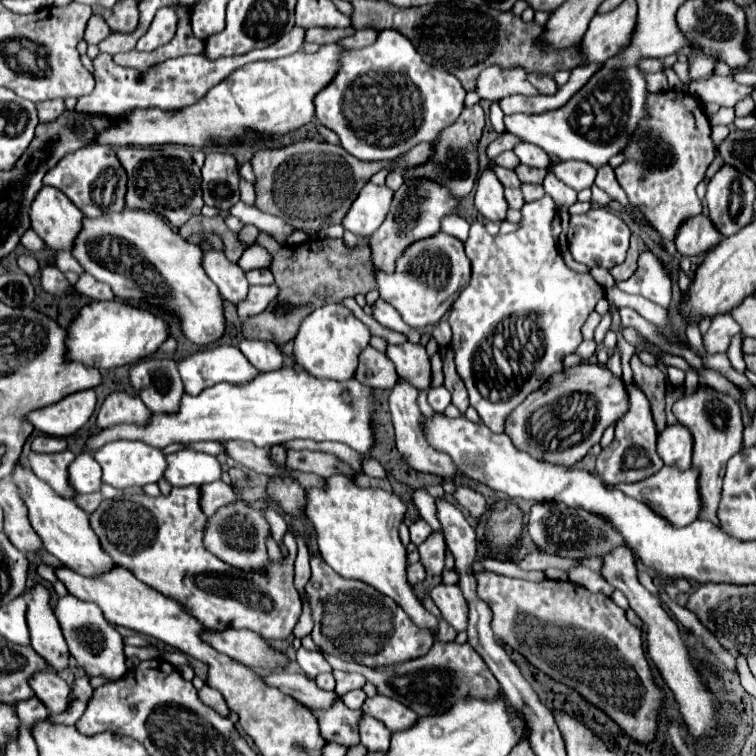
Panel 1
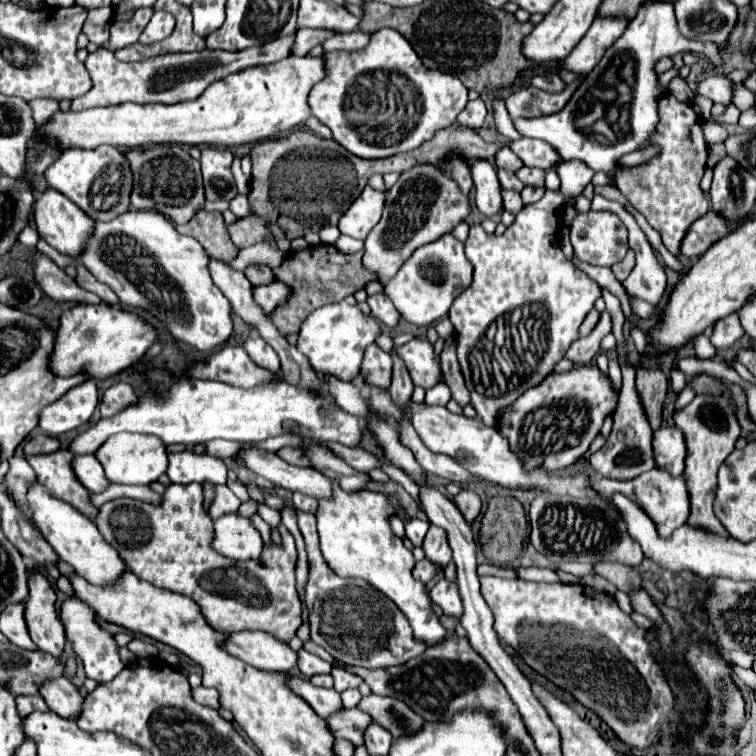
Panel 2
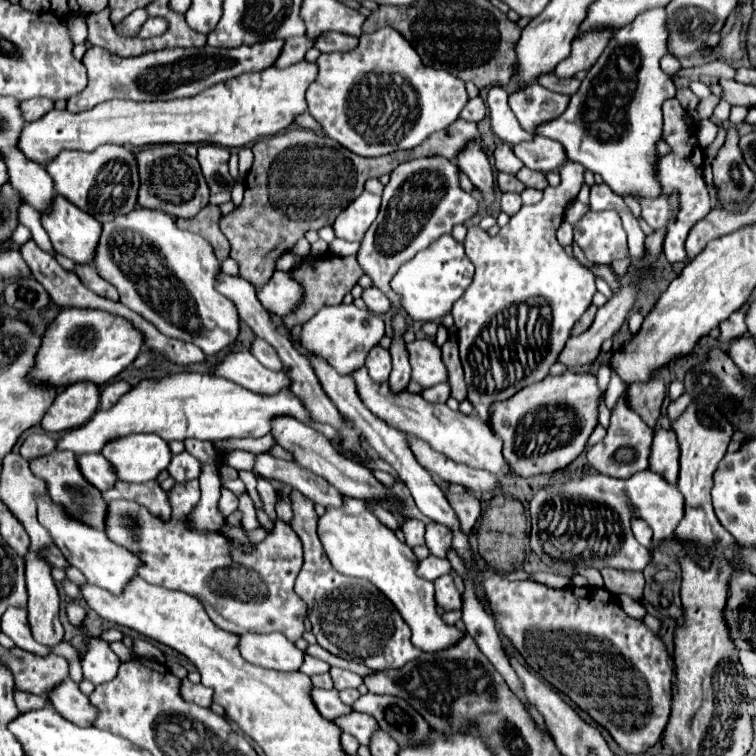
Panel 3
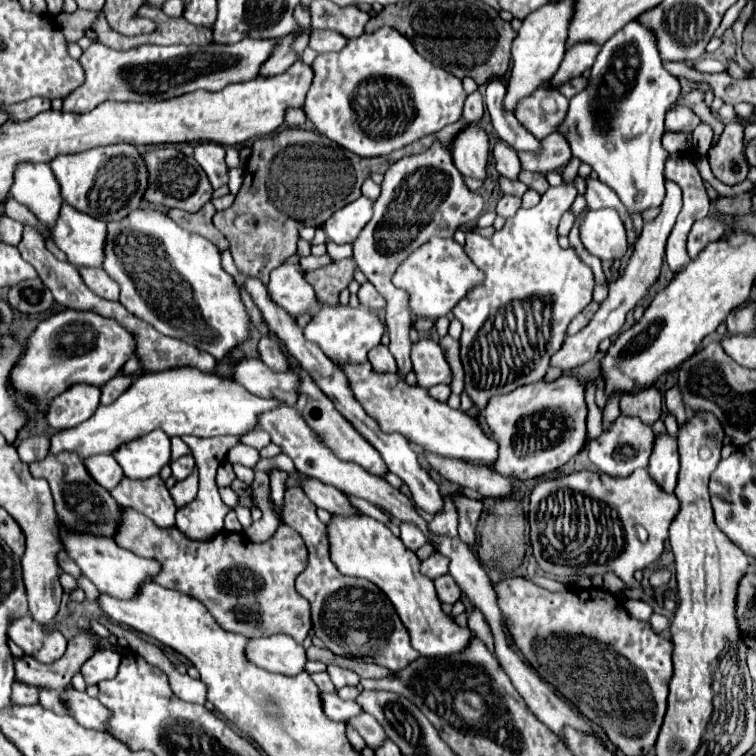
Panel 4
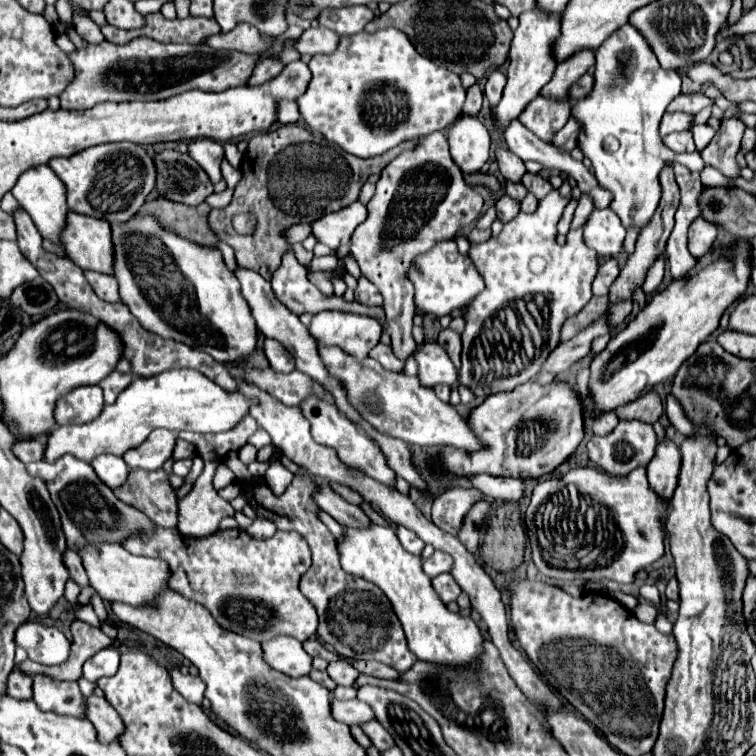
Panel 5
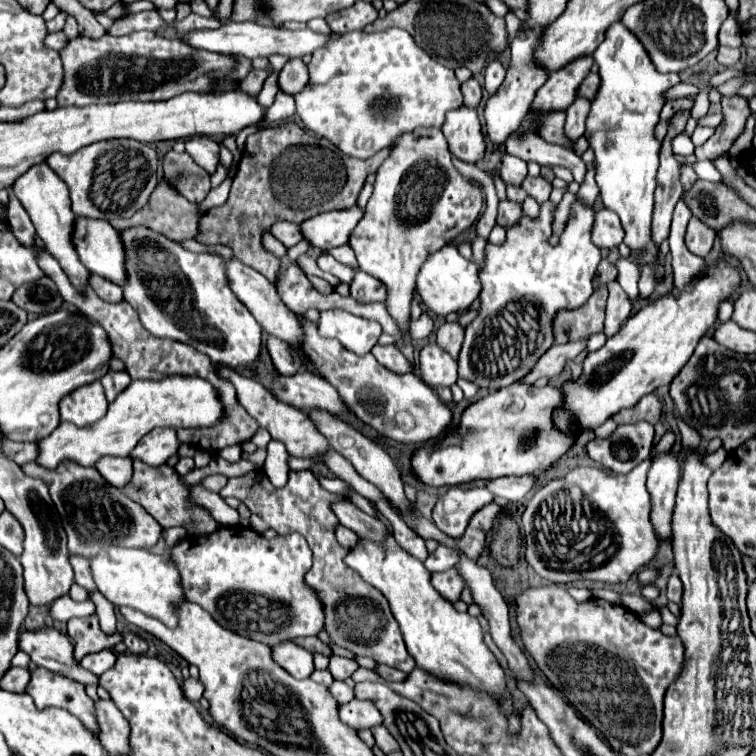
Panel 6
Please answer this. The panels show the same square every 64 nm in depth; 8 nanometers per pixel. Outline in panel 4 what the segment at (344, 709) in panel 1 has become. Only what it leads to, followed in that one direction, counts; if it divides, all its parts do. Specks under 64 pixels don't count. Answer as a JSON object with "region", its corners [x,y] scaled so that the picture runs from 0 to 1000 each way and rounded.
{"region":[[[479,942],[479,944],[458,952],[458,958],[463,958],[481,976],[484,987],[489,987],[489,989],[497,989],[497,984],[503,984],[503,979],[511,979],[508,966],[503,963],[503,958],[495,947],[487,947]]]}

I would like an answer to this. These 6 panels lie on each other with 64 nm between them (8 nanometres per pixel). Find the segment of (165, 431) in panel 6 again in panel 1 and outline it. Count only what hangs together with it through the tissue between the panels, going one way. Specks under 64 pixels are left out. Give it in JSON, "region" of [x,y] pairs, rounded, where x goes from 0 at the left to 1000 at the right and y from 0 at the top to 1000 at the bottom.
{"region":[[[153,582],[146,587],[138,587],[124,598],[127,611],[135,616],[135,638],[146,640],[148,646],[164,648],[172,643],[193,643],[198,638],[209,638],[220,622],[220,606],[214,595],[201,593],[190,585],[175,585],[175,582]]]}

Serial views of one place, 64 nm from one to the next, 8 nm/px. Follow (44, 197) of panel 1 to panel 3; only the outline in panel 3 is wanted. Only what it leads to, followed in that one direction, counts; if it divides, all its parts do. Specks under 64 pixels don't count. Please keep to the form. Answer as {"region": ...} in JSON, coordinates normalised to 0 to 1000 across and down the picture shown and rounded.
{"region":[[[74,257],[66,267],[66,278],[56,280],[56,299],[63,307],[69,325],[77,336],[98,344],[101,349],[119,349],[122,328],[127,328],[127,317],[132,315],[132,302],[135,302],[135,296],[127,288],[122,288],[119,283],[111,283],[93,265]]]}

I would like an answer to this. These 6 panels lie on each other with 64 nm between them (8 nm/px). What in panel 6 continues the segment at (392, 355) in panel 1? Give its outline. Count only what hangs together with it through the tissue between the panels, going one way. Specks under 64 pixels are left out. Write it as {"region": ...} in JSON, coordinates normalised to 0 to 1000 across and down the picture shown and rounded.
{"region":[[[563,455],[556,463],[556,500],[577,511],[598,511],[606,503],[606,481],[579,455]]]}

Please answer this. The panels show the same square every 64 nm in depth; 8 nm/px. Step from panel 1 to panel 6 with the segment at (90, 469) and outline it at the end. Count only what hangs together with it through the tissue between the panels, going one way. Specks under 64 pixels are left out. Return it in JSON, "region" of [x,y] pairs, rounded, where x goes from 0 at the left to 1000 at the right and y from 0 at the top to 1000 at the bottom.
{"region":[[[138,603],[124,616],[135,627],[135,632],[143,640],[148,640],[151,646],[161,646],[175,632],[175,608],[169,608],[169,606]]]}

